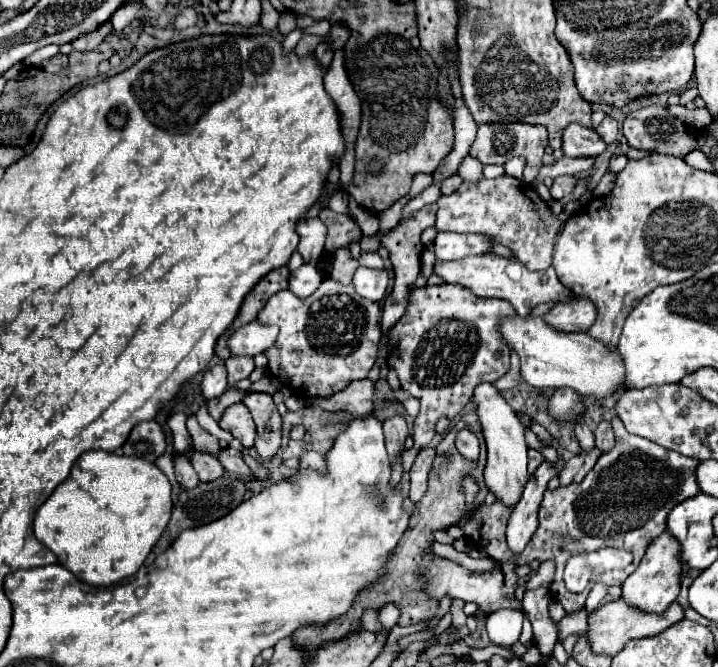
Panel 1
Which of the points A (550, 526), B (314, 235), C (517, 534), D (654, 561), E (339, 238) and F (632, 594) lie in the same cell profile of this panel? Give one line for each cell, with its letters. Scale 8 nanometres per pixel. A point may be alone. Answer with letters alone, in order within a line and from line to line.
A
B
C
D F
E

